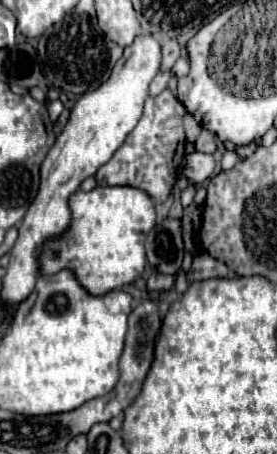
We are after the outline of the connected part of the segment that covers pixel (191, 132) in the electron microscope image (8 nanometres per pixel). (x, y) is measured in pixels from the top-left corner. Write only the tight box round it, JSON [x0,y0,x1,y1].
[184,114,200,142]

